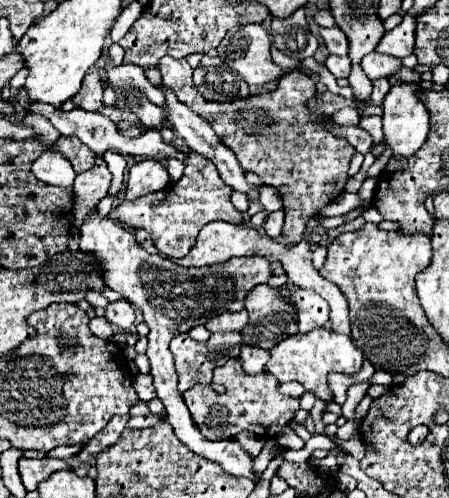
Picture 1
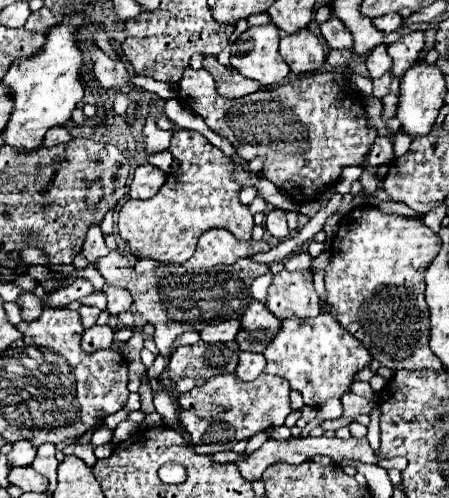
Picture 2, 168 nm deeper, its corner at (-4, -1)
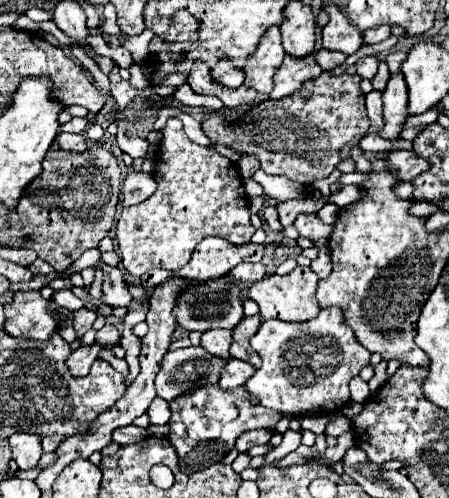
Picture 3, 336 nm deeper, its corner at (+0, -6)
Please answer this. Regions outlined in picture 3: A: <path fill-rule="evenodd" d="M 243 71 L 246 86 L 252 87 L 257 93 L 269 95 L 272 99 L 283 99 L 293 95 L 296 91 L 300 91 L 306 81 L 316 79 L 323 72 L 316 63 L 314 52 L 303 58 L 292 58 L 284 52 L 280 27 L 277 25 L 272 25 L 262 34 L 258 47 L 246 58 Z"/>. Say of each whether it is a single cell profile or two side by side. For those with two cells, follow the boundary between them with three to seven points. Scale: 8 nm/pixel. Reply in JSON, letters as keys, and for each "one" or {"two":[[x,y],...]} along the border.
{"A":{"two":[[287,54],[272,75],[273,87],[269,94]]}}

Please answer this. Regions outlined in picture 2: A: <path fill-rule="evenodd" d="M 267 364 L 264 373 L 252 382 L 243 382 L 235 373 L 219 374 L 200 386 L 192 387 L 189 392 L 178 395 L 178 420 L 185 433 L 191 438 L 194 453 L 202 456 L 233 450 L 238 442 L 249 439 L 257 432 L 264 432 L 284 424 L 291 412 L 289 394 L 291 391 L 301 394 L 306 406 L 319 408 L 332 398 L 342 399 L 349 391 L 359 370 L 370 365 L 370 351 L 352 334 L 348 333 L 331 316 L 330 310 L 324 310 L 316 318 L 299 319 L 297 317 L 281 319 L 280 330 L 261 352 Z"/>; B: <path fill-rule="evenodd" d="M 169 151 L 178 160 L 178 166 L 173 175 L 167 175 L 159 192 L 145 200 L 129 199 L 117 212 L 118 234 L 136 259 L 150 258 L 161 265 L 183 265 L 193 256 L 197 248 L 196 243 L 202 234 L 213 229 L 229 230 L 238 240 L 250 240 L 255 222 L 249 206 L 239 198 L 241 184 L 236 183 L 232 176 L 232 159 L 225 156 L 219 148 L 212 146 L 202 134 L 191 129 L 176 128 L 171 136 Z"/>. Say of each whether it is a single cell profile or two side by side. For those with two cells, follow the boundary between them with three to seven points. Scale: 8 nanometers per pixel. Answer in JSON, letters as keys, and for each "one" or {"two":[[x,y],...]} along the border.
{"A":{"two":[[264,373],[281,377],[287,382],[291,390]]},"B":"one"}

